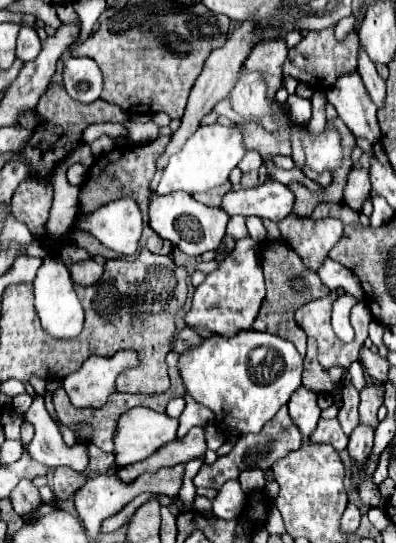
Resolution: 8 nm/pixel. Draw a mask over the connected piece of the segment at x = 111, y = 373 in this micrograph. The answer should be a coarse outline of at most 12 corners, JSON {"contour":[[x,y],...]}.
{"contour":[[132,350],[90,356],[62,382],[78,408],[100,408],[124,368],[138,366]]}

